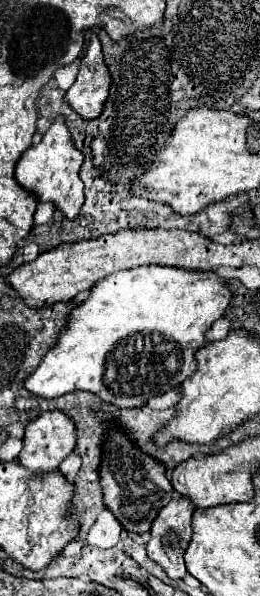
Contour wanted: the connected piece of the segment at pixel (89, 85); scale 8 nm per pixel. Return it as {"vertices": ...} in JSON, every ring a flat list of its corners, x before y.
{"vertices":[[98,35,90,37,86,55,80,61,78,77,74,85,66,91,66,101,84,119,96,119,108,99,110,75,102,57,102,47]]}

